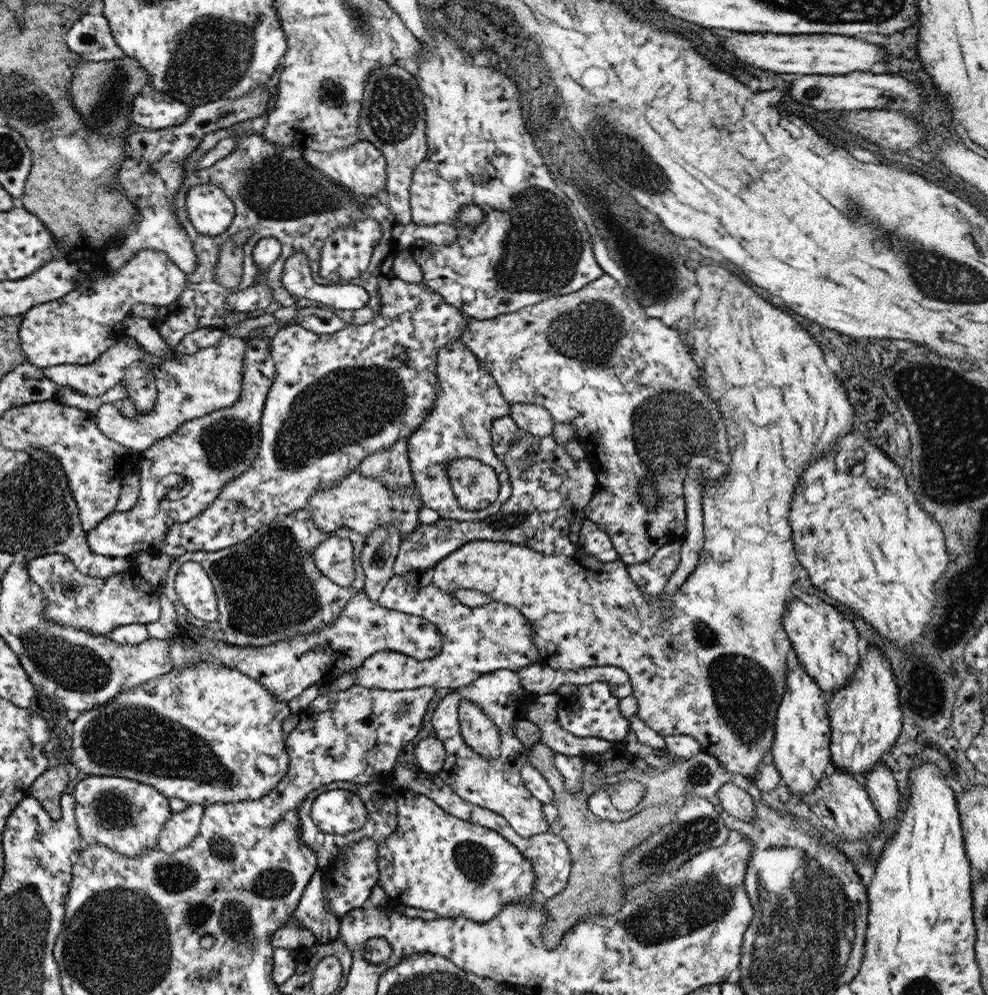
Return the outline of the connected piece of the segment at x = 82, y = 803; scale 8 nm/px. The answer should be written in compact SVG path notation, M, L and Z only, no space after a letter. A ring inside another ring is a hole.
M93 775L80 780L74 786L76 808L74 817L80 837L85 846L104 845L122 856L140 856L157 846L158 834L161 833L165 822L173 814L168 798L164 797L155 787L144 785L136 780L120 778L118 775Z

